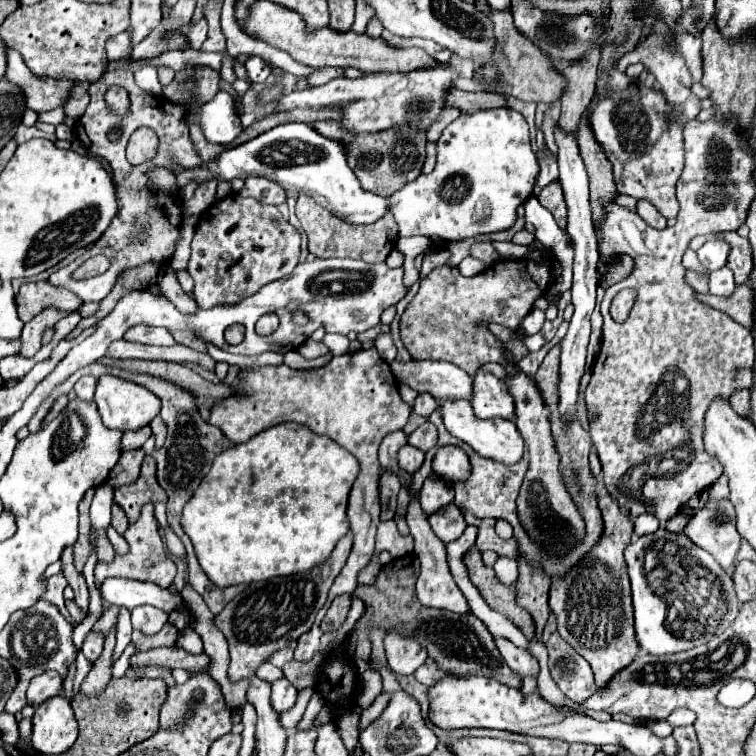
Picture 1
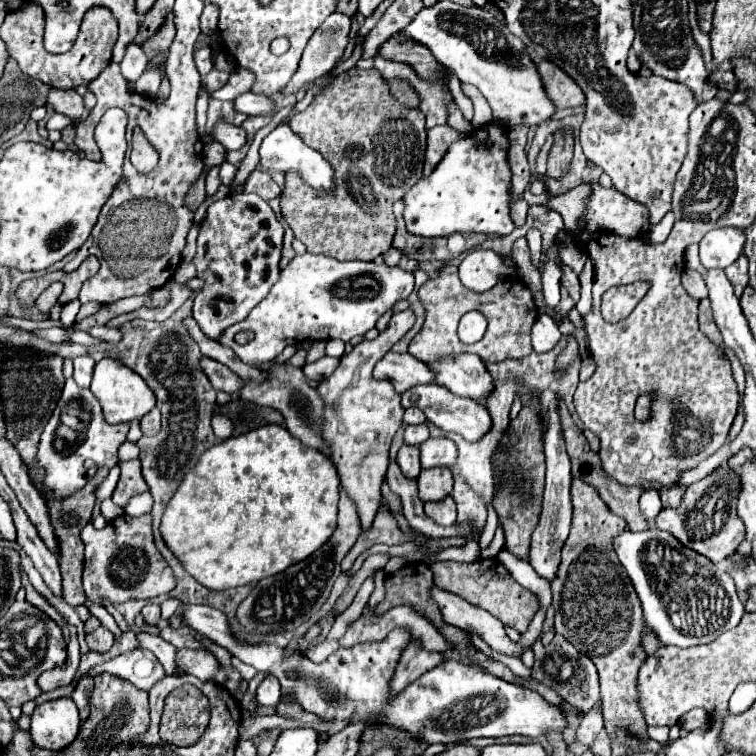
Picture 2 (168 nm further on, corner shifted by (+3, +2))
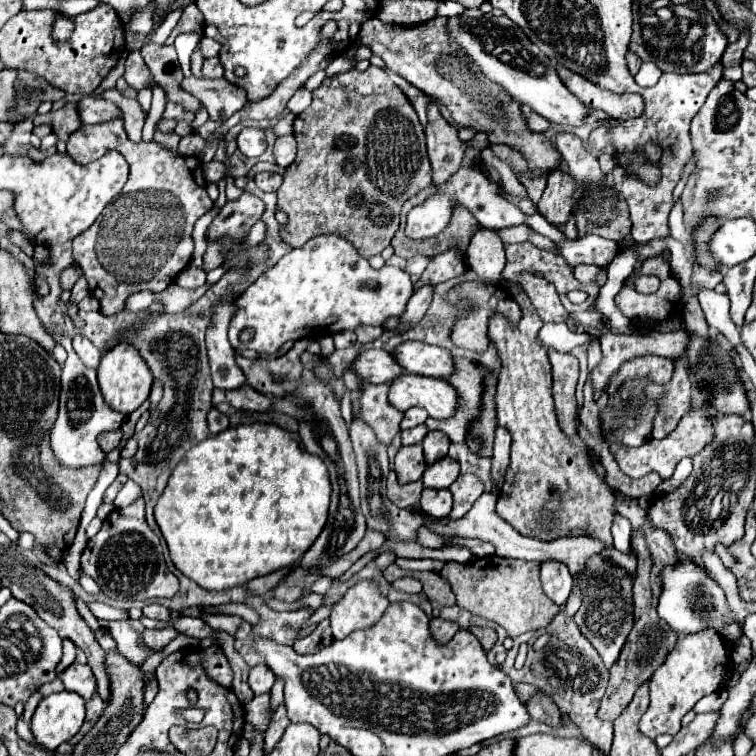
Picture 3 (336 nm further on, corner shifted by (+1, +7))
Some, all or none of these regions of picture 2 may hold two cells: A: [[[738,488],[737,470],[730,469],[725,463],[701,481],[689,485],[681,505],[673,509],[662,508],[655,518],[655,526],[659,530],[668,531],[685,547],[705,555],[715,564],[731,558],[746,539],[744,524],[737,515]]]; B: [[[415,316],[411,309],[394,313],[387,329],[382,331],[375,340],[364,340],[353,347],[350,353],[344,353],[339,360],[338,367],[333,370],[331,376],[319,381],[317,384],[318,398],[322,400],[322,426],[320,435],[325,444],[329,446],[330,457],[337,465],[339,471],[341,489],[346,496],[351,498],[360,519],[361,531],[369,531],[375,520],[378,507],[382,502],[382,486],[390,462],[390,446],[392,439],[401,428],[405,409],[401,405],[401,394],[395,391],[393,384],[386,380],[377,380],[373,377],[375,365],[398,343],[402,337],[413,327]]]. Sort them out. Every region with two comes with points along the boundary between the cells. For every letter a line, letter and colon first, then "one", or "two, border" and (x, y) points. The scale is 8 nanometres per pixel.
A: one
B: one

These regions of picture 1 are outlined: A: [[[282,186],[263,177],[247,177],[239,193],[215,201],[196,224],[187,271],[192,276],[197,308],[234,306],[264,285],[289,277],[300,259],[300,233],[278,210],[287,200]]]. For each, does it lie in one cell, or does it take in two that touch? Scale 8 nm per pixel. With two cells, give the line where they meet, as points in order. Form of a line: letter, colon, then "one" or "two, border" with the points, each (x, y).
A: two, border (238, 194), (252, 196), (264, 203), (277, 206)

